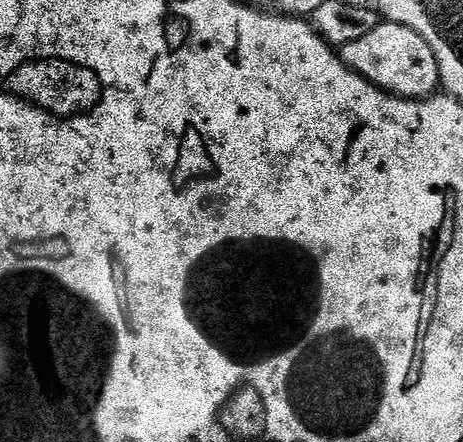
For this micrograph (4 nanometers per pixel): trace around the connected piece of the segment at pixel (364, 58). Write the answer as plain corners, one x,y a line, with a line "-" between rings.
380,22
376,30
368,30
364,38
341,45
340,55
353,72
383,88
391,96
401,96
404,100
424,100
439,91
438,63
436,54
432,54
432,46
428,46
428,42
424,42
416,30
403,24

